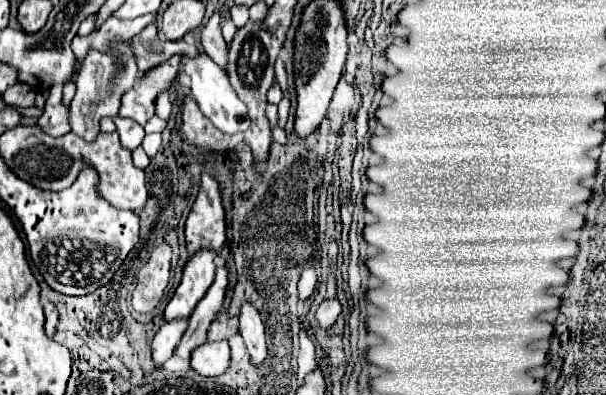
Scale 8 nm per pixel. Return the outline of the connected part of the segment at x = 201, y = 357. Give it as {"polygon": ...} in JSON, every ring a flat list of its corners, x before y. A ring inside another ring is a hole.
{"polygon":[[229,341,205,343,191,355,191,367,203,377,217,377,227,371,231,359]]}

